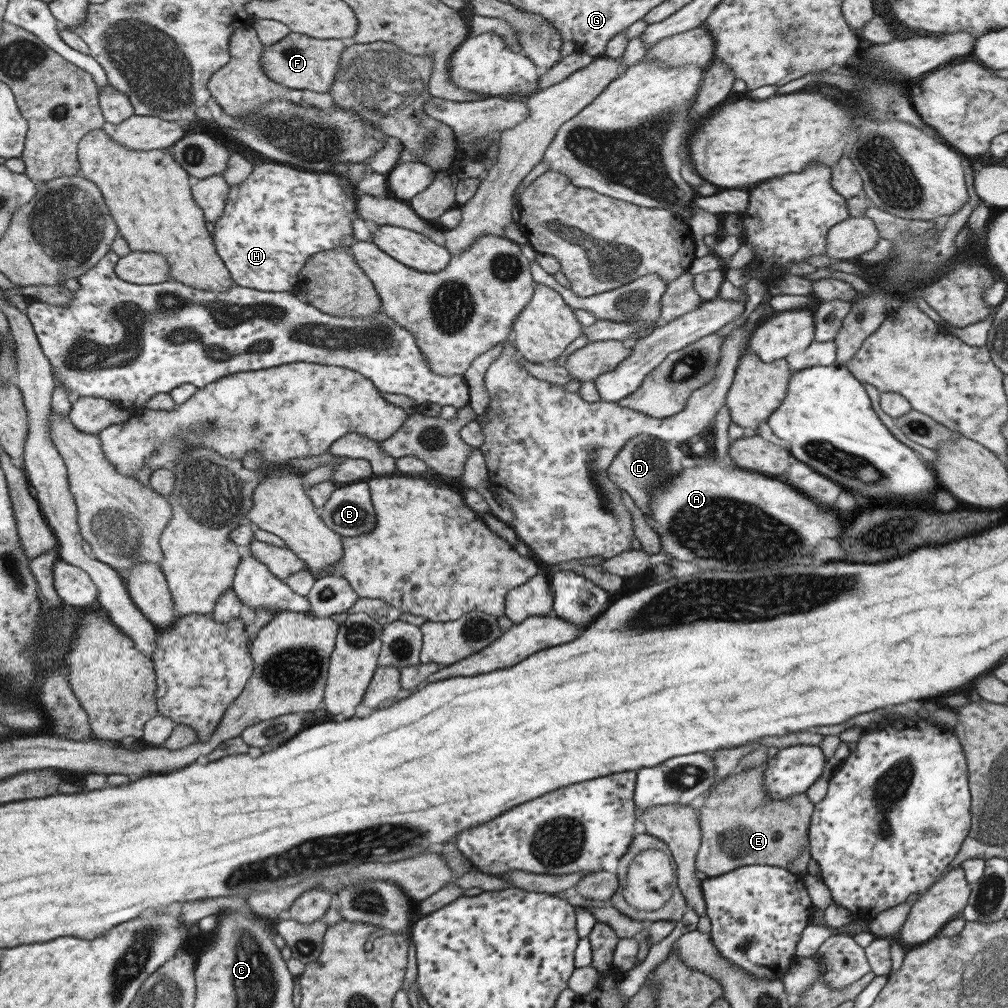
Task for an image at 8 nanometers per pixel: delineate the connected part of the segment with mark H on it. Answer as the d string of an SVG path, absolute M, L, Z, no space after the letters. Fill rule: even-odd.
M273 161L253 165L244 181L228 187L223 210L212 224L213 234L210 237L215 252L237 286L263 292L291 292L309 256L337 245L349 248L355 242L351 214L343 210L342 204L350 196L355 199L356 194L355 189L342 187L337 171L305 171Z

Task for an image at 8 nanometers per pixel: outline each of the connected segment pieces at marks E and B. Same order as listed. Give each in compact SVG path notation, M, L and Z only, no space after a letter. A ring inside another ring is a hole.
M765 763L751 767L750 770L735 770L726 777L715 779L708 788L707 796L697 811L700 845L694 860L694 868L703 872L706 877L719 876L749 864L765 864L787 869L802 850L808 851L807 833L814 804L805 793L794 794L781 801L766 797L768 794L762 789Z
M366 480L337 486L323 504L319 516L327 528L341 537L369 532L376 520Z

